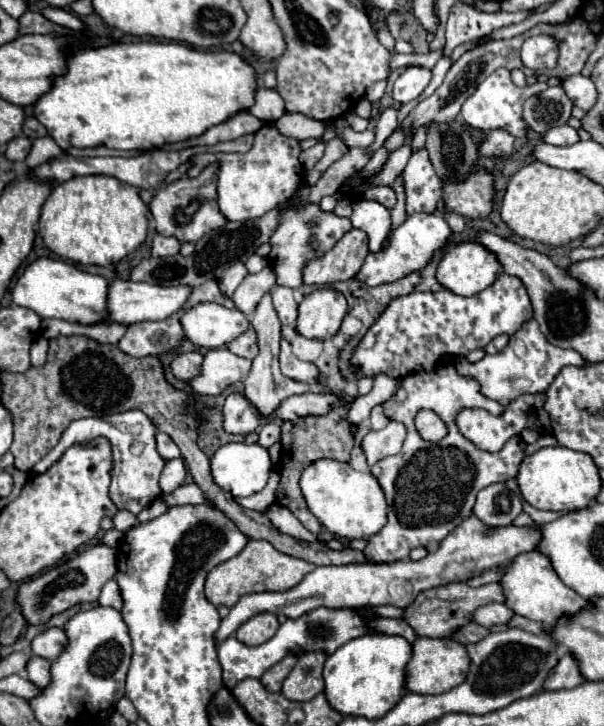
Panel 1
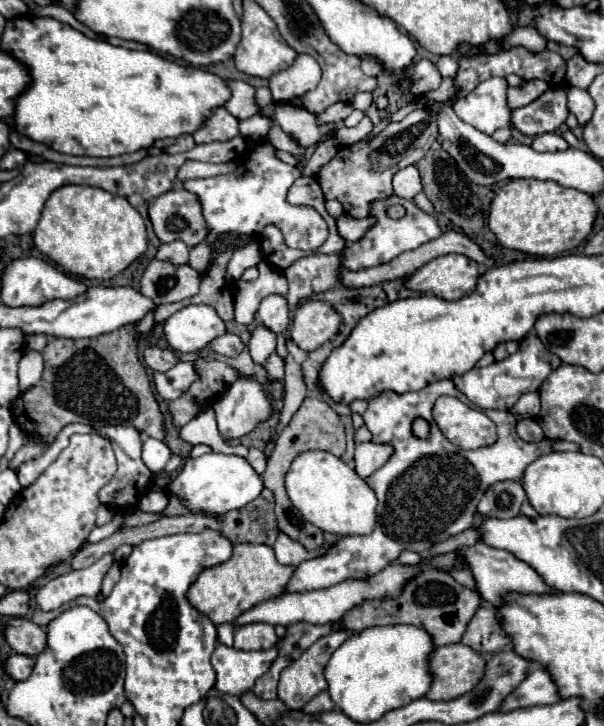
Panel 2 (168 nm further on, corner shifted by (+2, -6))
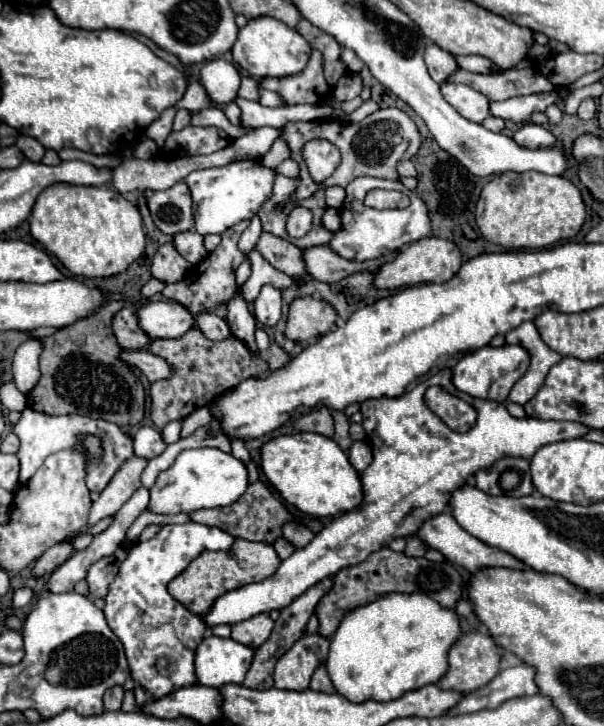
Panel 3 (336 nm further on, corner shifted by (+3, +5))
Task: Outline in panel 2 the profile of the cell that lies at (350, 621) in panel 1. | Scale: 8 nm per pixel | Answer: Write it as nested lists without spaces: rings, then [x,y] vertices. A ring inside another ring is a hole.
[[[218,644],[210,658],[216,672],[216,690],[242,696],[264,672],[268,672],[274,658],[276,646],[260,652],[244,652]]]

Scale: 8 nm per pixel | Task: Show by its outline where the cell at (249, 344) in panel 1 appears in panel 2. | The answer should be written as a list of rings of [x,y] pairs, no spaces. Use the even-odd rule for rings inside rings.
[[[226,332],[224,336],[216,336],[216,340],[212,340],[210,348],[212,348],[216,354],[234,358],[234,356],[238,356],[238,354],[244,350],[244,344],[242,344],[242,340],[240,340],[238,336]]]

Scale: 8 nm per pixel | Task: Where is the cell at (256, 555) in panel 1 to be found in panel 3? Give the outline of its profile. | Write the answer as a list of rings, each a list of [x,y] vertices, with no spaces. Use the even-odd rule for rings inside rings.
[[[235,539],[231,549],[227,551],[203,551],[197,559],[193,559],[191,565],[169,583],[169,593],[177,601],[181,601],[187,609],[205,617],[221,595],[225,595],[227,591],[239,589],[243,585],[257,583],[271,577],[279,565],[281,565],[281,559],[273,549],[273,545],[267,545],[261,541]]]

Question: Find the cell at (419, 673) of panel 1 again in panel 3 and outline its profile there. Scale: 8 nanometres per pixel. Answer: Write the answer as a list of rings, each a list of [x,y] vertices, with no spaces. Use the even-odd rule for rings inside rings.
[[[469,631],[461,635],[449,649],[449,671],[435,683],[439,689],[455,689],[463,693],[471,693],[487,685],[499,673],[499,653],[495,651],[495,643],[487,633]]]

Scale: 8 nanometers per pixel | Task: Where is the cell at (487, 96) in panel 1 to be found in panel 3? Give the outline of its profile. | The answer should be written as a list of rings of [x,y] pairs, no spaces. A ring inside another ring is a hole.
[[[443,83],[443,97],[457,109],[459,115],[463,115],[469,121],[483,123],[489,117],[489,99],[473,89],[471,85],[459,85],[459,83]]]

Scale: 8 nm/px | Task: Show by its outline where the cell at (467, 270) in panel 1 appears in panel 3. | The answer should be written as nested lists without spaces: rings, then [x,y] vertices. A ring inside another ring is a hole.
[[[425,237],[405,245],[391,263],[385,263],[375,275],[375,285],[379,285],[379,289],[397,289],[405,285],[445,283],[461,269],[463,263],[465,263],[465,257],[453,241],[439,239],[439,237]]]

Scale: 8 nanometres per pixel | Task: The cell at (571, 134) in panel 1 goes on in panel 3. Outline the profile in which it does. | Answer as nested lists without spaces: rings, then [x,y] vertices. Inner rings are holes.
[[[525,123],[515,135],[513,139],[527,147],[527,149],[539,149],[539,147],[551,147],[555,143],[555,135],[545,129],[543,125],[535,125],[535,123]]]

